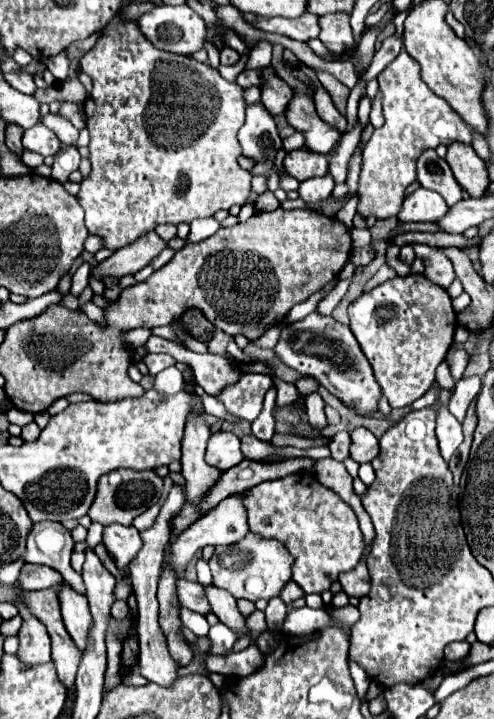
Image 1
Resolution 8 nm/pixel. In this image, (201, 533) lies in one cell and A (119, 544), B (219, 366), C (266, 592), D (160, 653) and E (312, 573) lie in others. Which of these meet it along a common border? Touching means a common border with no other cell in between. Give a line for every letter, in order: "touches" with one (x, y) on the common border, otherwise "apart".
A: apart
B: apart
C: touches (233, 543)
D: touches (164, 553)
E: touches (245, 512)

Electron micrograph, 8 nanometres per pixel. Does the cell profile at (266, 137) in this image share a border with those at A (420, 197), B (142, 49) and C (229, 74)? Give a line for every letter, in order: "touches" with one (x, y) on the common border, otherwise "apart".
A: apart
B: touches (239, 129)
C: apart

